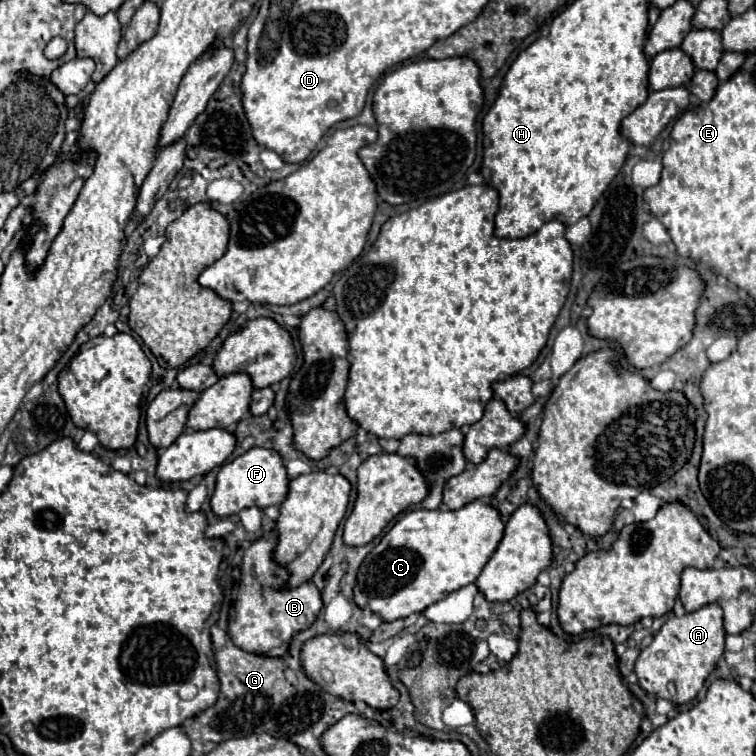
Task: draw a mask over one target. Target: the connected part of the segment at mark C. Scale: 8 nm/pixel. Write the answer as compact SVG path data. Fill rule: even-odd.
M472 501L456 511L450 509L408 511L364 559L358 573L358 585L354 587L356 605L362 609L366 607L372 609L372 613L382 615L384 621L396 621L412 613L424 611L428 605L444 599L444 595L450 595L452 591L458 591L460 587L466 587L468 583L474 583L478 579L484 565L500 545L504 537L504 527L506 525L500 513L492 505L482 501Z

